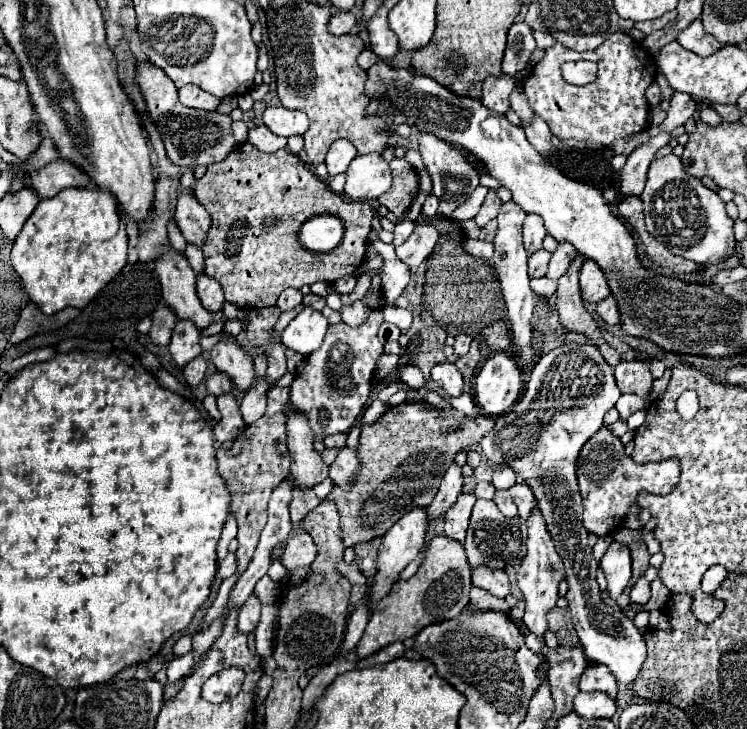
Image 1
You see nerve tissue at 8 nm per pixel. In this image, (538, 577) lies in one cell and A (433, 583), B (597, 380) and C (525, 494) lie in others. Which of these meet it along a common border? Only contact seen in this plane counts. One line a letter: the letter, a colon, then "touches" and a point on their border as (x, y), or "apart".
A: apart
B: touches (554, 543)
C: touches (530, 512)

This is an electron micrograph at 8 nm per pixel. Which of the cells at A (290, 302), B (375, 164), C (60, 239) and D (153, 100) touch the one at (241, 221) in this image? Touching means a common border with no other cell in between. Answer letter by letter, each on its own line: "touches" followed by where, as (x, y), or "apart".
A: touches (285, 289)
B: touches (353, 199)
C: apart
D: touches (223, 159)

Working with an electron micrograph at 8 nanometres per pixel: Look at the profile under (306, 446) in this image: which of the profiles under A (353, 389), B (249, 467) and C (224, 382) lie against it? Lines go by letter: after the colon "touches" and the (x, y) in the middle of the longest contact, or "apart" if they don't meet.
A: touches (303, 418)
B: touches (286, 439)
C: apart

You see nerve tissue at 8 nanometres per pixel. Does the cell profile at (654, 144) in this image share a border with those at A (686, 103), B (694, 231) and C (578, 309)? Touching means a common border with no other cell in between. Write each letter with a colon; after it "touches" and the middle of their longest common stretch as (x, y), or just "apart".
A: touches (659, 131)
B: touches (646, 177)
C: apart

